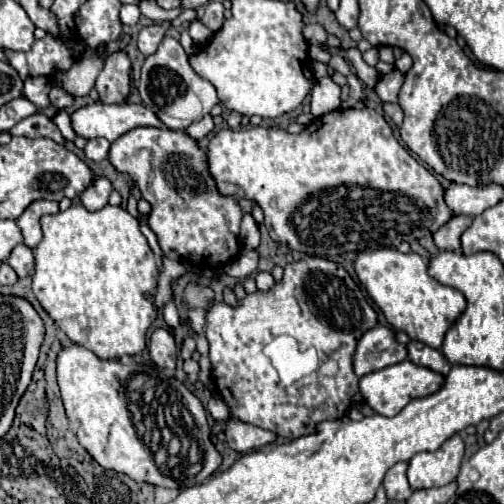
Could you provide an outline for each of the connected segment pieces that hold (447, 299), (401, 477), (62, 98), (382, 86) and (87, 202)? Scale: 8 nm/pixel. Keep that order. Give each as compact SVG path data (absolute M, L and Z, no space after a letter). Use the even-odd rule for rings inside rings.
M395 247L367 249L355 259L355 273L375 305L383 311L385 319L411 339L423 341L433 349L443 345L443 335L451 323L465 311L465 297L427 273L427 263L417 253L399 253Z
M397 463L397 465L393 465L393 467L387 471L387 475L385 475L385 479L383 479L383 487L385 487L389 499L407 501L407 499L411 497L413 489L411 489L409 483L407 483L405 471L407 471L407 463Z
M49 93L49 99L59 109L67 109L73 105L73 97L69 93Z
M393 69L391 73L387 75L381 75L377 85L375 85L375 93L379 95L379 99L383 103L397 103L397 95L401 91L401 85L403 85L403 79L405 75L397 69Z
M97 175L93 179L93 183L81 193L81 203L89 209L89 211L97 211L103 209L107 205L111 193L111 181L103 175Z

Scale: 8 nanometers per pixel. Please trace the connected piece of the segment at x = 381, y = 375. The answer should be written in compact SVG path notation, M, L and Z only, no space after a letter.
M403 361L391 367L385 367L381 371L373 371L371 375L365 375L363 379L359 379L361 383L361 395L365 399L365 403L377 411L379 415L385 417L395 417L411 399L419 399L419 397L427 397L433 395L435 391L441 389L445 377L437 371L431 371L427 367L419 367L411 361Z

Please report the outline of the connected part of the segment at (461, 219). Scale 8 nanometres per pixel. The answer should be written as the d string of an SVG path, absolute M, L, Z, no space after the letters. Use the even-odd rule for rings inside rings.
M457 215L449 223L445 223L437 233L433 233L433 241L439 251L461 251L461 235L463 231L471 225L471 217L467 215Z

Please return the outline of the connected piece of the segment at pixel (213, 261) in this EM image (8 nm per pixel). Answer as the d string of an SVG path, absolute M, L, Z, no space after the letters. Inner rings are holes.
M135 127L109 149L113 167L127 175L151 203L149 227L169 259L185 261L197 269L225 265L239 255L239 225L243 211L235 197L221 195L209 173L207 153L185 131L167 127Z

